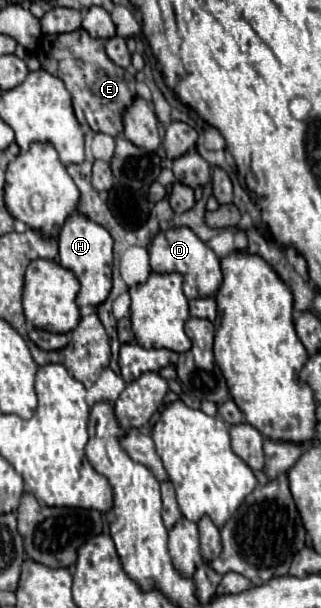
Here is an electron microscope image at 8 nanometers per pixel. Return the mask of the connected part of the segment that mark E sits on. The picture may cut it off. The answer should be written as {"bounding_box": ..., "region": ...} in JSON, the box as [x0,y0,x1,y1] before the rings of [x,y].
{"bounding_box":[36,28,136,136],"region":[[[82,28],[58,36],[42,36],[36,56],[46,72],[58,76],[66,84],[74,106],[82,108],[84,118],[94,132],[110,136],[122,134],[122,116],[136,98],[136,78],[108,58],[100,38],[92,38]]]}

